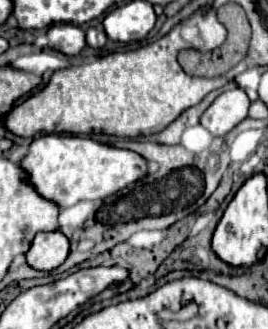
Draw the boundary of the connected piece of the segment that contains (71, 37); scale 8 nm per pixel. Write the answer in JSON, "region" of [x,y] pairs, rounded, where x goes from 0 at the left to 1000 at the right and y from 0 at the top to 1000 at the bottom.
{"region":[[[209,73],[179,91],[179,140],[231,158],[231,164],[254,164],[254,170],[276,170],[276,164],[299,164],[313,146],[321,146],[321,103],[306,85],[276,79],[276,73]]]}

